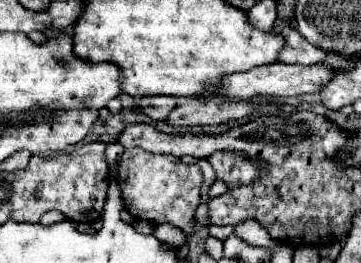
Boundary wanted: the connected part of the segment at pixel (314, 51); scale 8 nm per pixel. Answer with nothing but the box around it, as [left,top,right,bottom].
[274,26,328,64]

